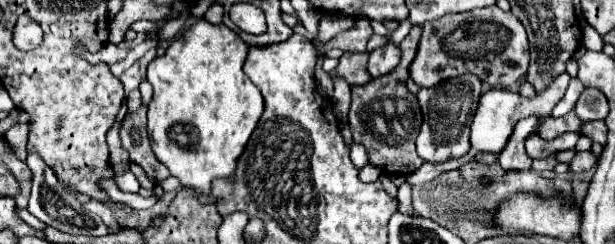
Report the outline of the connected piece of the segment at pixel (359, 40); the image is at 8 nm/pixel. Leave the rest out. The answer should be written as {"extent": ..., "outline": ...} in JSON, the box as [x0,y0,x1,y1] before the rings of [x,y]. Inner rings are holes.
{"extent":[325,18,373,52],"outline":[[[357,18],[355,26],[351,30],[337,34],[331,42],[325,44],[325,52],[331,50],[331,48],[341,48],[343,52],[347,52],[347,50],[365,52],[365,46],[367,46],[367,40],[371,38],[371,34],[373,34],[373,28],[371,28],[369,20]]]}

